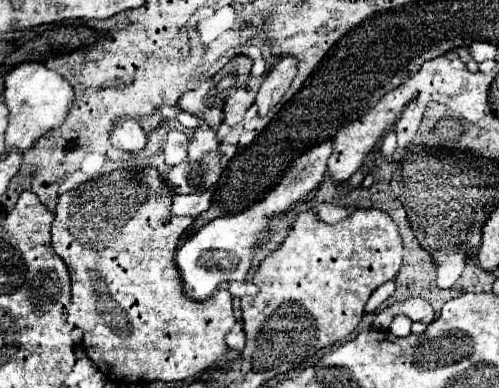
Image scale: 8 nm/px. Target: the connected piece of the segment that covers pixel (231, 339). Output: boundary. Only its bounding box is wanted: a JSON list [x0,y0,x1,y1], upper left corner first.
[225,323,245,351]

